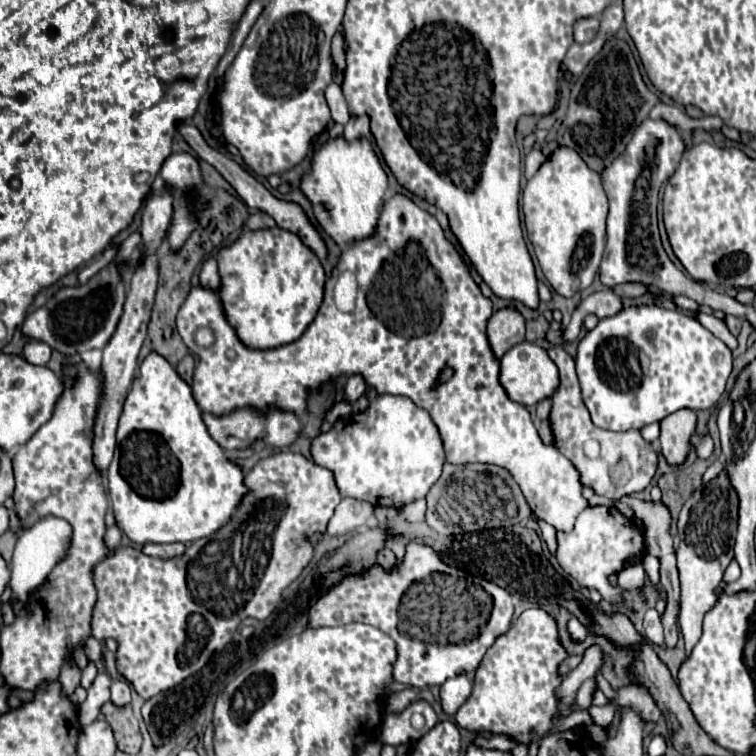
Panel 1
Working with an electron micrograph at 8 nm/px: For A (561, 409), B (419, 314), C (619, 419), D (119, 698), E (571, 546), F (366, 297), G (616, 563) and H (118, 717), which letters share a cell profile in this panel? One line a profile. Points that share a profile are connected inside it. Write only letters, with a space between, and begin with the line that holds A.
A
B F
C
D
E G
H

